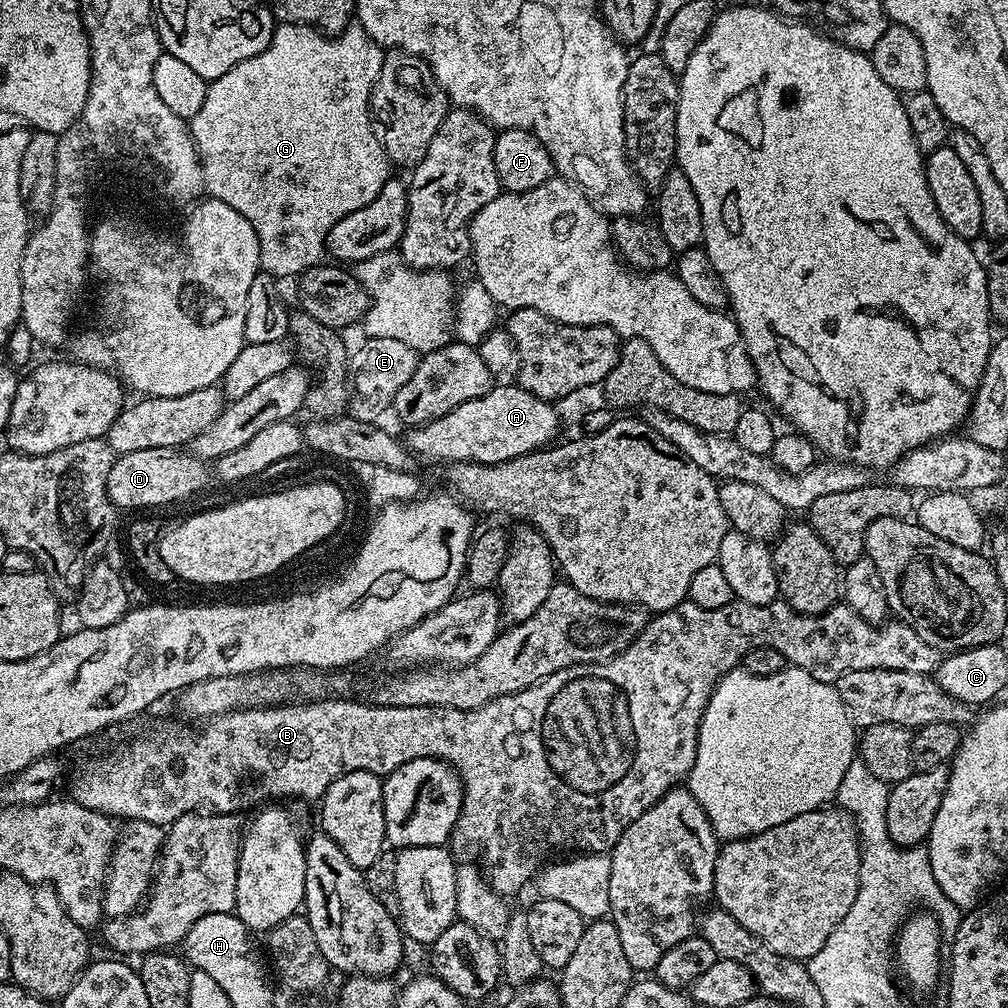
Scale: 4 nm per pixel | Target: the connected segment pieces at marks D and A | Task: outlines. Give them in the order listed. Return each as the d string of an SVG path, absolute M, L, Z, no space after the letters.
M155 448L154 450L134 450L133 452L122 452L117 455L116 460L112 464L110 470L110 478L106 480L106 486L108 487L108 497L112 500L112 503L116 505L117 509L124 510L124 508L160 508L163 504L176 504L179 500L184 500L187 496L192 496L195 492L200 492L204 488L204 483L207 482L209 476L210 480L210 468L203 460L199 460L198 457L193 456L191 452L187 450L181 450L180 448Z
M500 382L470 402L454 406L446 414L413 427L406 436L413 457L437 460L440 466L470 462L471 464L504 464L519 456L538 452L557 439L560 416L549 401L530 394L516 382Z

